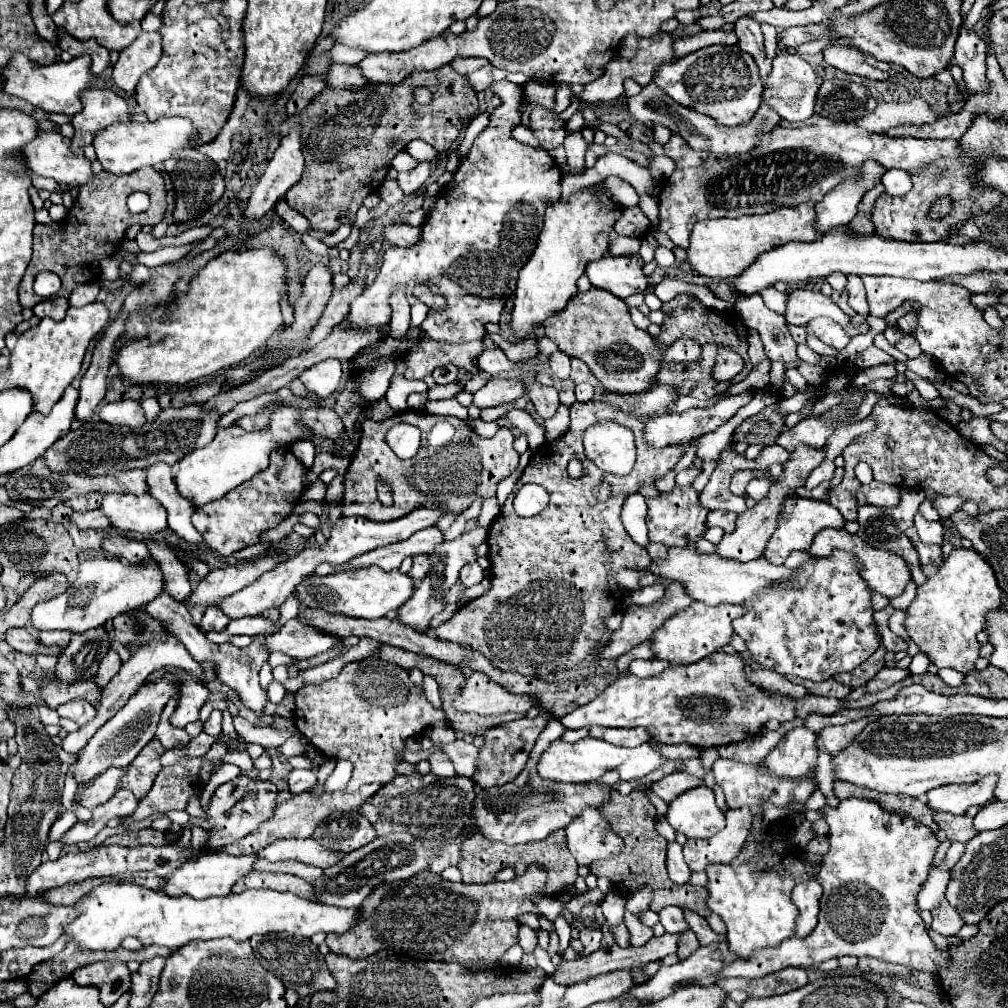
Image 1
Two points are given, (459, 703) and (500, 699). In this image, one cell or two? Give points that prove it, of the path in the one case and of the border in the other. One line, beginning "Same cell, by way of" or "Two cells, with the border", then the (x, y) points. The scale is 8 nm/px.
Same cell, by way of (480, 700)

